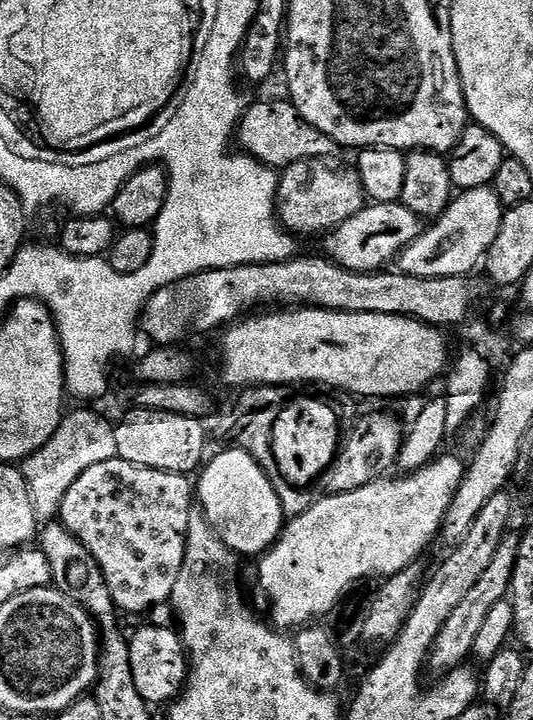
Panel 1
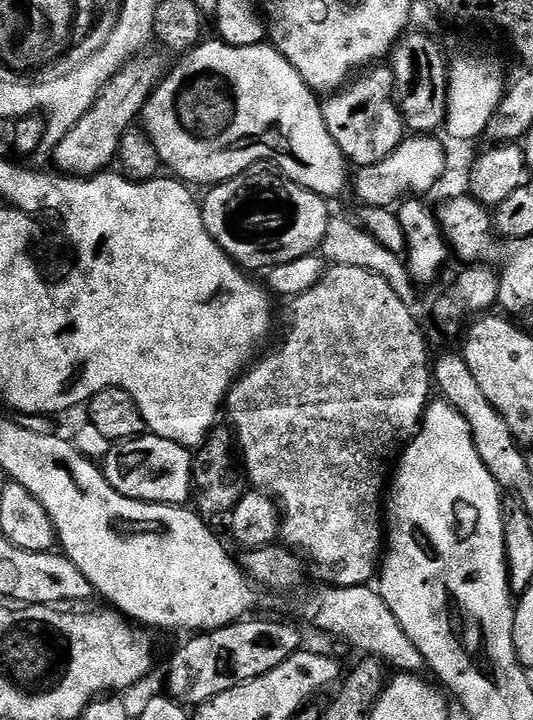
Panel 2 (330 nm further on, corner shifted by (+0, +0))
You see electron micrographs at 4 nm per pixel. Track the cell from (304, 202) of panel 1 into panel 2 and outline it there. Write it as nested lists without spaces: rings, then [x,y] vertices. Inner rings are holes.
[[[271,167],[250,168],[234,178],[225,180],[223,184],[209,187],[207,192],[208,197],[202,200],[206,230],[220,249],[245,270],[267,270],[274,266],[282,266],[286,262],[294,262],[294,258],[306,258],[313,255],[319,249],[322,238],[326,238],[326,226],[330,219],[329,201],[306,190]]]

